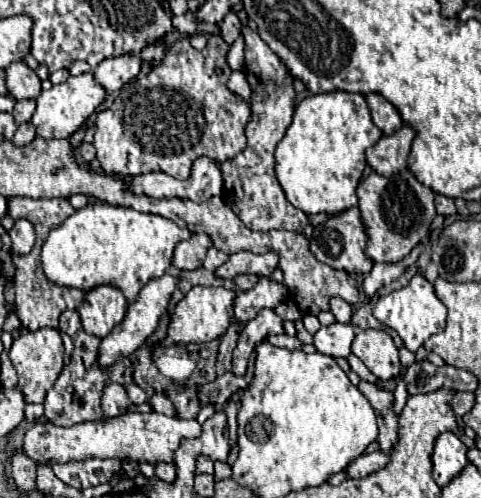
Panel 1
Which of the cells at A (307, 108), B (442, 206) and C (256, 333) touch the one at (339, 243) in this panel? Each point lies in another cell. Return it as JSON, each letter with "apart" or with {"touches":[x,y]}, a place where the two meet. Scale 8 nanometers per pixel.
{"A":{"touches":[344,210]},"B":"apart","C":"apart"}

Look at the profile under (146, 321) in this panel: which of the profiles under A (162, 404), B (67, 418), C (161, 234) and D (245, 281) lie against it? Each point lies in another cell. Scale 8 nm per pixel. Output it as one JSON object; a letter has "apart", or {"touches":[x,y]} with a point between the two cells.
{"A":"apart","B":{"touches":[98,356]},"C":{"touches":[145,284]},"D":"apart"}

